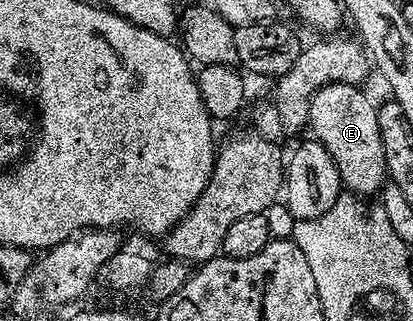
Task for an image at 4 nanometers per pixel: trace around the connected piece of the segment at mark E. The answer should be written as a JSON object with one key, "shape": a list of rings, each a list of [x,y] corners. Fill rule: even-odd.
{"shape":[[[330,82],[329,85],[321,87],[311,97],[311,107],[307,120],[309,130],[315,133],[312,134],[314,141],[321,143],[325,152],[329,152],[329,156],[339,173],[340,183],[355,196],[378,195],[389,181],[387,165],[385,164],[385,148],[381,148],[381,128],[377,128],[376,103],[371,103],[359,90],[362,89],[350,82]]]}

